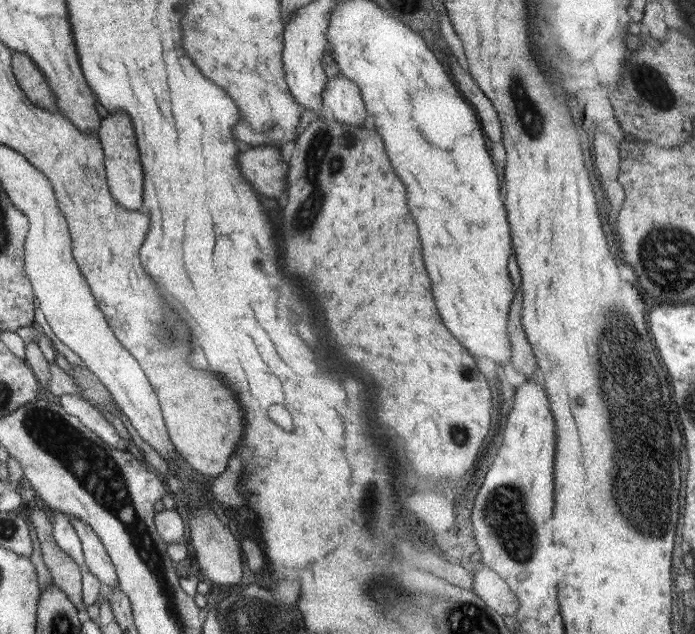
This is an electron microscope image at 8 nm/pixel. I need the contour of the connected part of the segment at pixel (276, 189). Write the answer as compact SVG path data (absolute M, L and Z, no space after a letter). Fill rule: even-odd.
M271 146L243 147L236 154L240 172L255 192L278 198L287 189L288 162L284 162L280 149Z

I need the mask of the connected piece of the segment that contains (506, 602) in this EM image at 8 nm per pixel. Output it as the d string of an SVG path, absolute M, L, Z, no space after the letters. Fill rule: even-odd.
M477 564L475 571L472 571L473 592L501 616L514 616L519 609L516 596L507 586L507 583L496 572Z

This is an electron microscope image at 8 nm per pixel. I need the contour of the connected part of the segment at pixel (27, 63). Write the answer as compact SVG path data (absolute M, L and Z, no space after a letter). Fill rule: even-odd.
M12 52L10 65L16 83L33 106L47 111L58 110L55 97L49 90L45 77L37 70L27 55Z

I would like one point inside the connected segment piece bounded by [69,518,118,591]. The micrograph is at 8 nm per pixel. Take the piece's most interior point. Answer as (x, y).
(96, 561)

